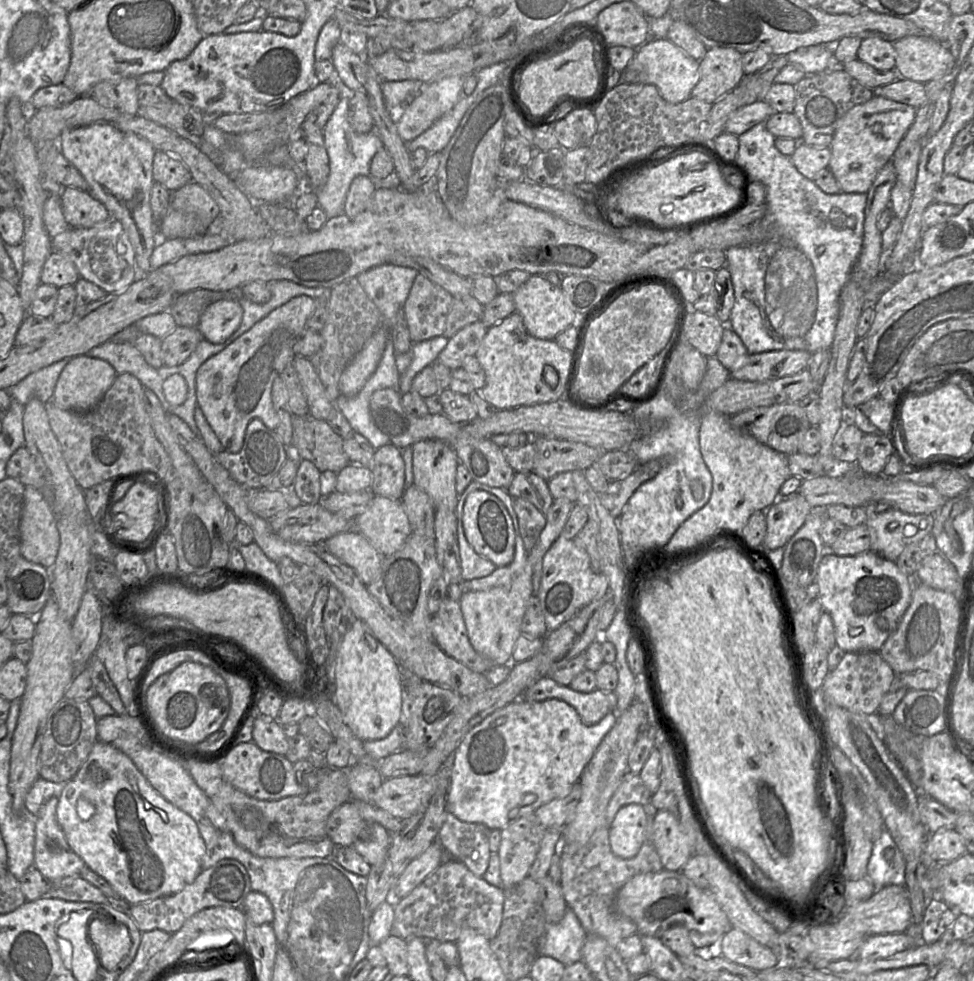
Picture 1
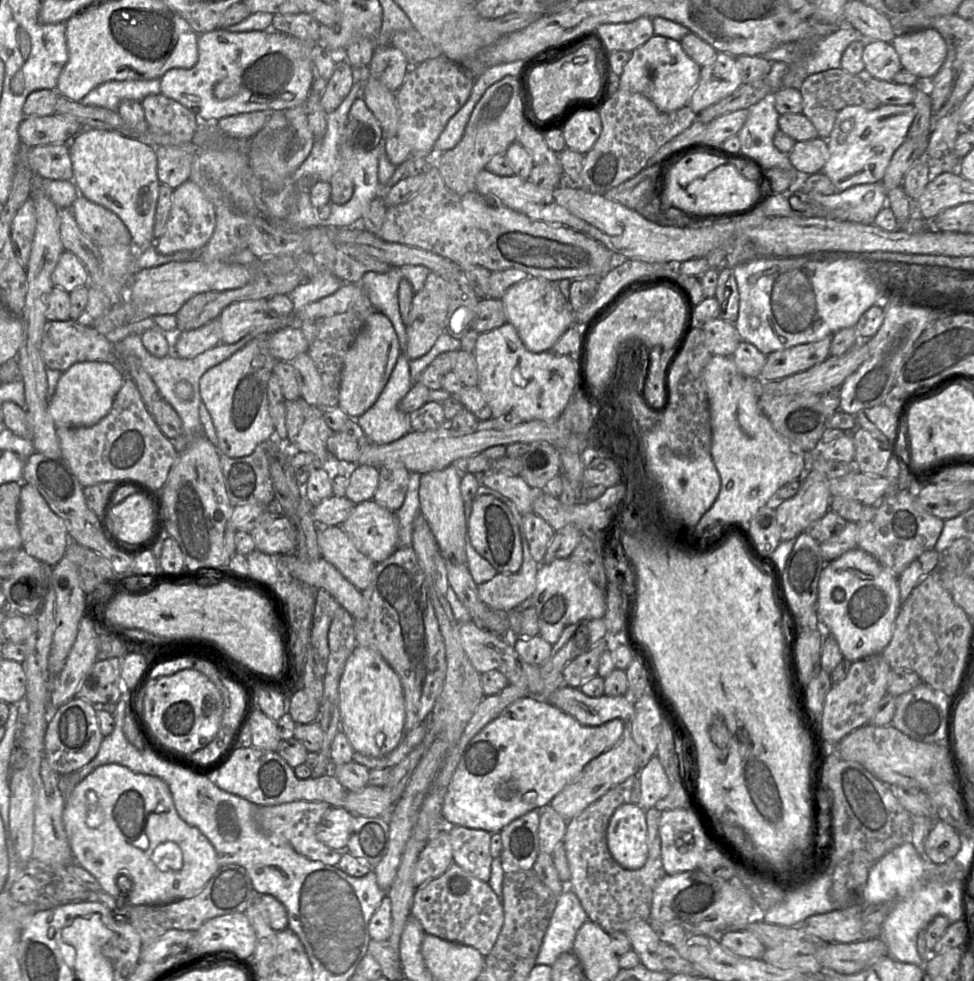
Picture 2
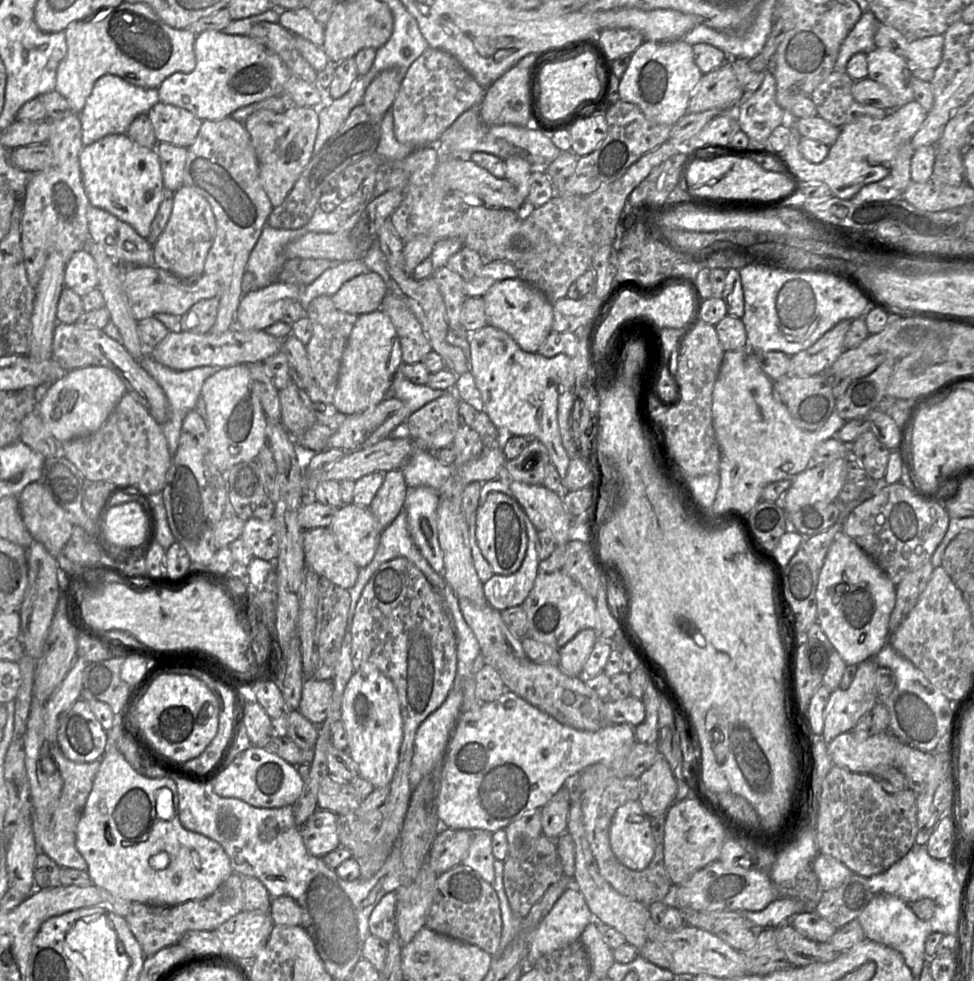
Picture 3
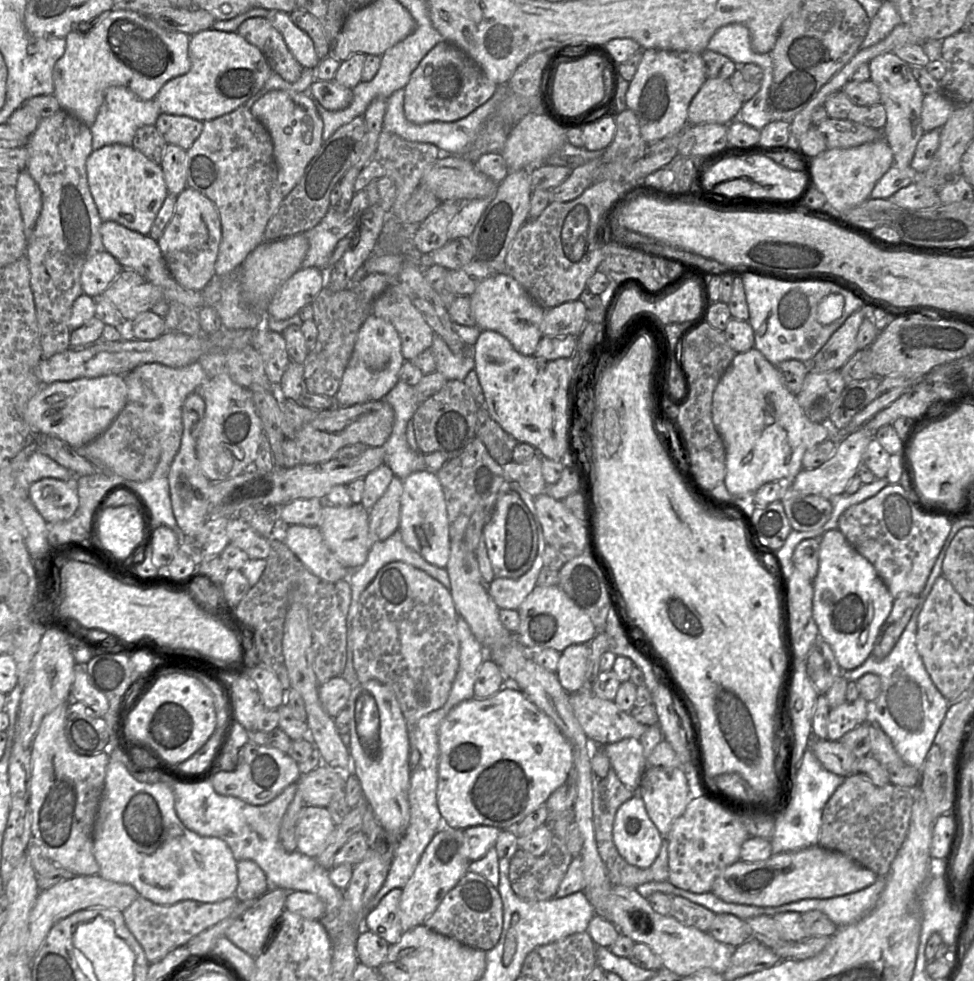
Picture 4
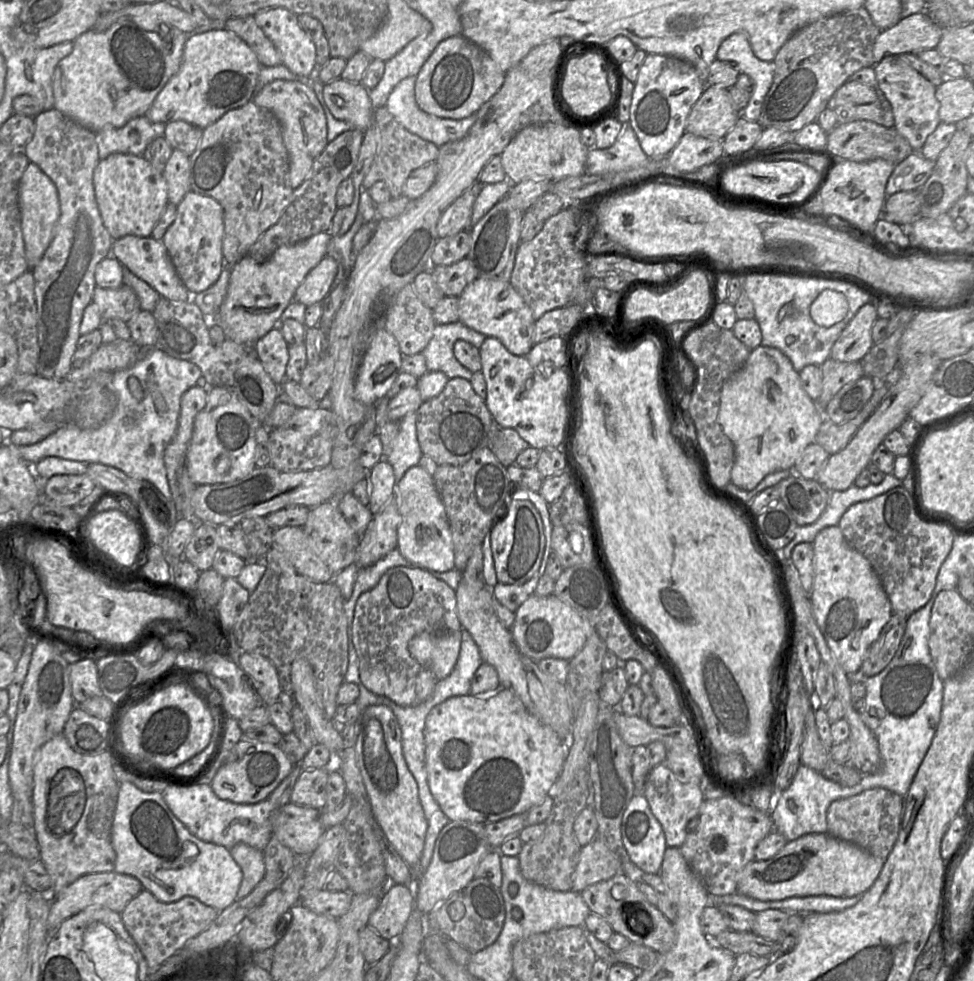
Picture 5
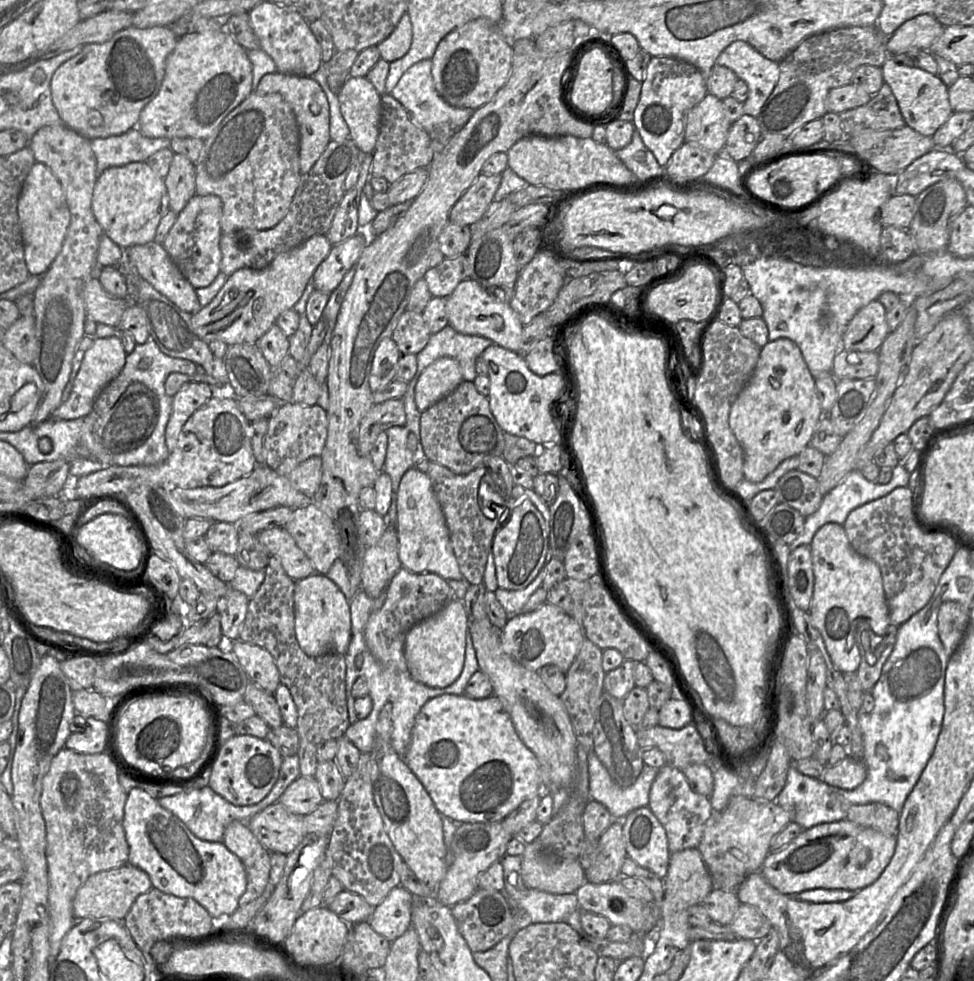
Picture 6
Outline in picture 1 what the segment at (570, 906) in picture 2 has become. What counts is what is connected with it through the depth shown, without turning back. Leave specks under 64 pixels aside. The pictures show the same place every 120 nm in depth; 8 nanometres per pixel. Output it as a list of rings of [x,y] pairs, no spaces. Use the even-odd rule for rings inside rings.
[[[567,908],[564,917],[557,923],[547,923],[545,933],[538,946],[538,955],[552,957],[564,965],[581,960],[582,947],[587,933],[572,909]]]

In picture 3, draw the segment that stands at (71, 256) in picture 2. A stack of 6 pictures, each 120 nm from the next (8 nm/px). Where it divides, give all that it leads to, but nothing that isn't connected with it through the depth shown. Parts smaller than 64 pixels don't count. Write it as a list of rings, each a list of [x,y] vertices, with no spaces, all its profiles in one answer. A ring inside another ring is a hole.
[[[87,250],[75,252],[65,265],[64,286],[83,297],[97,285],[95,260]]]

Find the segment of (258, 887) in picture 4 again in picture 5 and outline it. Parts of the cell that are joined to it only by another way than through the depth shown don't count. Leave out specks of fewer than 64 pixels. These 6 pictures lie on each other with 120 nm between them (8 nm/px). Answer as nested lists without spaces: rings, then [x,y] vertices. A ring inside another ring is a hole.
[[[238,843],[230,849],[230,853],[243,873],[237,899],[248,896],[265,875],[264,853],[244,843]]]

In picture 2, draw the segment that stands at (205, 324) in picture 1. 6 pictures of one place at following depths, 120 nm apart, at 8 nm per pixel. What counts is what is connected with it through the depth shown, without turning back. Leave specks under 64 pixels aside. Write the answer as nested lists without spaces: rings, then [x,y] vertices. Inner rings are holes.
[[[265,298],[230,304],[218,317],[222,331],[221,342],[224,344],[238,342],[251,331],[255,322],[267,315],[268,301]]]

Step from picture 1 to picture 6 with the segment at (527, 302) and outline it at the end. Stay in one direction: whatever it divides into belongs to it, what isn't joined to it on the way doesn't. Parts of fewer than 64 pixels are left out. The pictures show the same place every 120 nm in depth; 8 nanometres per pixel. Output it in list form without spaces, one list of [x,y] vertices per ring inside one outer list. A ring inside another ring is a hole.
[[[473,279],[460,282],[446,299],[448,325],[465,335],[481,336],[513,352],[520,352],[523,324],[509,303],[499,301]]]

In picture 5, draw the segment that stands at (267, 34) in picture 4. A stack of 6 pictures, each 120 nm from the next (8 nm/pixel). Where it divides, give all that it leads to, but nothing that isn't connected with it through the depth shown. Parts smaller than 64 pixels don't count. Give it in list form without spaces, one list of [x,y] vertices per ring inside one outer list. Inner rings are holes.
[[[253,16],[231,17],[226,20],[225,29],[234,32],[247,43],[257,55],[261,66],[273,67],[282,64],[278,50]]]

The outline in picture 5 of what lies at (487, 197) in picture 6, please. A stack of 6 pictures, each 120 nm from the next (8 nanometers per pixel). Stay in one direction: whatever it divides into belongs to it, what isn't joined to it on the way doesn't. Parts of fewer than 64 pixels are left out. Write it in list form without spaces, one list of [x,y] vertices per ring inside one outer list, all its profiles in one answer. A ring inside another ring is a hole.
[[[479,181],[466,189],[442,213],[437,223],[439,238],[452,236],[463,230],[470,230],[473,205],[483,184]]]

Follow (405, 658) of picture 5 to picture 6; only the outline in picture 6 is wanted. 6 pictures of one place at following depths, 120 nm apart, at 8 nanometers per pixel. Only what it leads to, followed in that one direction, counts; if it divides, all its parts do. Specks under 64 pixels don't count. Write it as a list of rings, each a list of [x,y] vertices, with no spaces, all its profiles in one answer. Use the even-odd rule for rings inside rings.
[[[401,567],[386,589],[383,606],[372,613],[365,626],[364,639],[375,659],[385,668],[409,672],[404,656],[407,632],[417,623],[437,614],[454,599],[447,581],[433,573],[415,574]]]

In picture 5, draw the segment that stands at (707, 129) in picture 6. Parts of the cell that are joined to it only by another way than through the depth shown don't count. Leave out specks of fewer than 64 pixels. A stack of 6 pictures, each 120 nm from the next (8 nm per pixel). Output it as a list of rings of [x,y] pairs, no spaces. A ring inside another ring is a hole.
[[[706,85],[688,115],[686,132],[711,140],[722,140],[739,116],[727,88]]]

